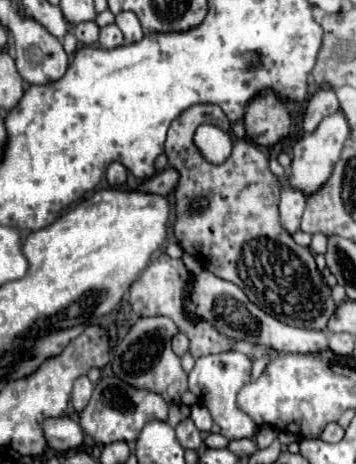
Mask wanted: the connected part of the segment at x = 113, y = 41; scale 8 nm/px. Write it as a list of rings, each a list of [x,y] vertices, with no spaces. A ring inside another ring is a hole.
[[[115,24],[103,26],[99,30],[99,44],[101,44],[101,48],[117,48],[117,46],[121,46],[123,44],[121,30]]]

